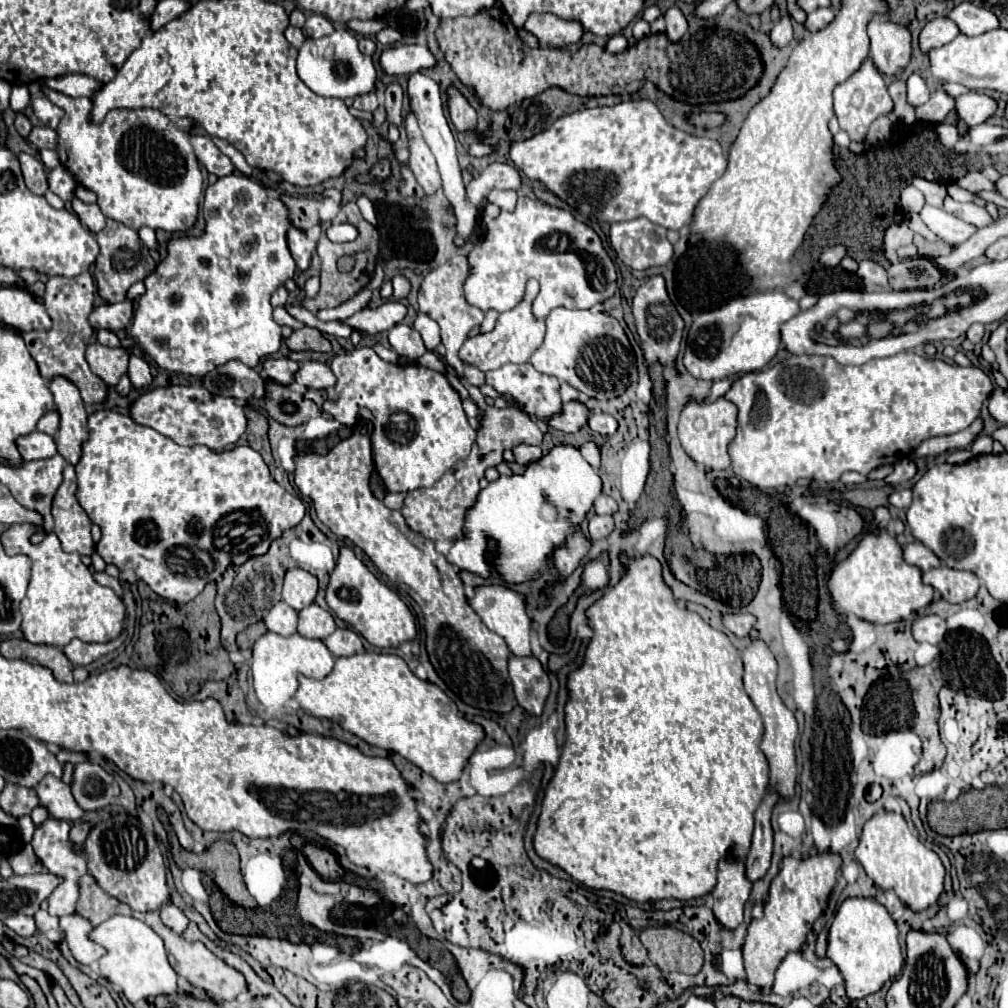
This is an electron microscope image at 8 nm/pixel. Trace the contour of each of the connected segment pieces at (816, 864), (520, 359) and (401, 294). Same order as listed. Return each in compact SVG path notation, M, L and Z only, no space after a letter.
M816 854L808 860L796 860L792 856L782 860L778 876L770 884L770 896L764 906L764 918L752 920L744 940L744 968L746 982L762 990L774 986L774 970L788 952L800 952L812 924L822 914L822 902L828 900L842 860L838 854Z
M530 280L528 286L526 286L526 296L524 300L508 310L508 312L502 312L496 320L496 326L492 332L488 334L476 334L476 336L470 336L466 338L466 342L462 344L458 356L464 364L472 364L476 368L480 368L482 372L490 372L490 370L496 370L500 368L502 364L508 364L508 362L514 362L514 364L524 364L530 360L532 352L542 344L544 340L544 322L542 320L536 320L532 316L532 300L534 296L538 294L538 282L536 280Z
M394 276L394 278L392 278L392 286L394 286L394 294L392 294L394 300L406 298L408 292L410 292L410 282L408 282L404 276Z

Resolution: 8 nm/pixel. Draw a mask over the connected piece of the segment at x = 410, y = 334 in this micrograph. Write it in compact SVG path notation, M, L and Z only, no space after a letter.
M396 324L388 332L388 340L390 340L392 348L408 360L418 360L426 352L426 346L424 346L420 334L406 324Z

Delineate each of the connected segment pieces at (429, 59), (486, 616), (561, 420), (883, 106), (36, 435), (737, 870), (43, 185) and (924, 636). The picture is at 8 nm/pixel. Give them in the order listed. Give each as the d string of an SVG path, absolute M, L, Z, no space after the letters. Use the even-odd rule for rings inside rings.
M398 44L390 46L380 54L380 68L388 76L412 74L416 70L432 68L434 56L426 45Z
M482 586L474 590L474 596L470 598L470 606L476 610L480 620L498 636L502 636L510 648L510 652L518 658L530 656L530 638L532 638L532 622L526 614L524 600L506 586Z
M564 402L562 410L548 418L548 426L562 432L578 432L588 420L588 408L582 402Z
M868 58L856 74L852 74L846 82L838 84L834 90L834 112L838 118L840 128L850 136L850 140L862 142L866 138L868 126L882 114L888 114L892 110L892 98L886 90L882 74L876 70L872 60Z
M34 430L28 436L20 436L16 440L16 444L18 444L18 452L22 454L24 462L40 460L40 458L50 458L50 456L56 454L54 438L48 436L48 434L42 434L40 430Z
M720 860L718 884L710 892L712 912L724 930L736 930L742 924L744 904L750 896L752 882L744 874L744 862Z
M20 154L20 166L22 166L22 174L24 174L24 180L26 180L26 186L32 194L38 194L38 196L44 196L46 190L48 190L48 182L46 182L46 168L44 164L30 156L30 154Z
M924 616L914 622L912 636L916 642L928 642L928 644L940 644L946 636L946 622L940 616Z

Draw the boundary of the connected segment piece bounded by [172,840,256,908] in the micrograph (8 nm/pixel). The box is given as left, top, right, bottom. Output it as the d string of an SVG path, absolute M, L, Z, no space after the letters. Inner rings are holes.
M218 840L210 848L206 848L202 854L188 852L176 844L176 846L172 846L172 856L180 868L196 868L196 870L202 870L204 874L208 874L234 904L238 904L242 908L256 906L254 898L248 894L246 884L242 880L238 852L236 852L234 844L230 844L226 840Z

